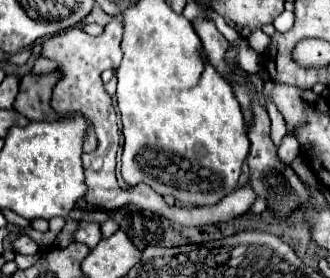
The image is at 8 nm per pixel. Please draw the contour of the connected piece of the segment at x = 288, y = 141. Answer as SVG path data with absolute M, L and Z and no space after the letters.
M288 131L288 133L284 135L284 139L282 139L280 149L278 149L280 159L282 159L284 163L292 163L294 157L296 157L300 151L302 151L302 149L300 149L300 143L298 143L298 137L296 137L296 131Z

